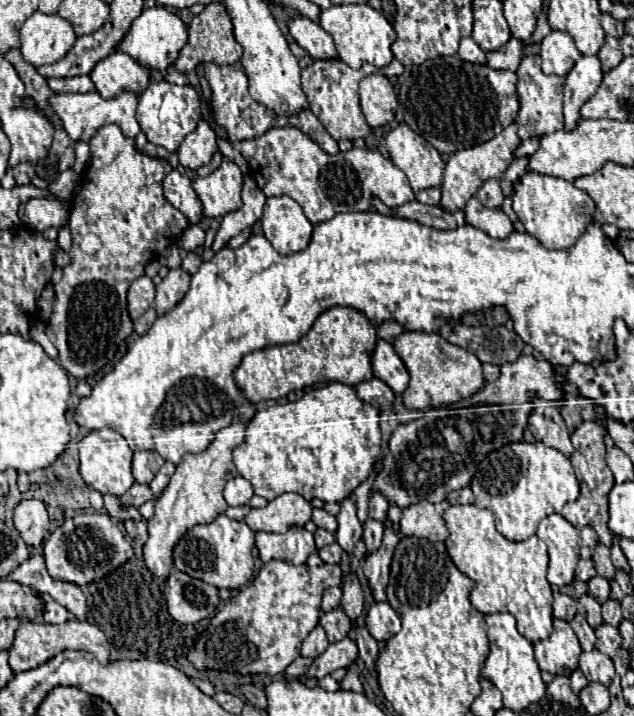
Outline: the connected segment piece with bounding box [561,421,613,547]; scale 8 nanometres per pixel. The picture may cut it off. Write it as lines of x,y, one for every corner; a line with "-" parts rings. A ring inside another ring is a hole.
583,421
571,435
571,443
575,451
570,456
570,461
580,484
580,495
571,505
563,507
561,515
579,529
588,525
593,527
599,541
611,547
613,535
609,531
607,521
609,521
608,495
609,489
613,487
613,475
606,464
606,446
603,437
605,437
605,427
599,425
597,421

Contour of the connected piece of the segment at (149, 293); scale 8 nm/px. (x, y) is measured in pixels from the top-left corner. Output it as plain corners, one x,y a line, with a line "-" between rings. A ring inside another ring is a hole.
139,277
131,283
127,291
127,311
133,321
137,321
153,303
155,299
155,285
149,277

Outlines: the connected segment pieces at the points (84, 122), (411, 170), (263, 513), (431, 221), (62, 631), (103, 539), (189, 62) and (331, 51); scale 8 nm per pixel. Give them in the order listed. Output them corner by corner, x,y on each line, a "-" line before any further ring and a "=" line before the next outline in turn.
89,91
89,93
61,93
61,95
53,95
51,97
51,107
53,111
59,115
65,131
69,133
69,137
73,141
89,141
91,135
107,125
107,123
115,123
121,127
121,131
127,137
135,137
141,127
135,119
135,109
137,109
137,95
131,91
123,91
121,95
113,97
113,99
103,99
97,91
=
401,123
387,133
385,145
391,161
407,175
413,191
441,185
445,163
439,151
407,123
=
283,493
277,499
269,501
263,509
251,509
245,517
245,523
253,531
271,531
285,533
291,525
305,525
311,521
313,505
299,493
=
409,201
401,207
397,207
395,211
399,213
399,217
413,219
421,225
427,225
427,227
433,227
433,229
443,229
443,231
453,229
455,226
461,227
465,223
465,213
463,211
447,213
437,205
431,207
431,205
419,203
419,201
=
71,619
67,623
61,623
61,625
47,625
47,623
35,623
35,621
21,623
19,629
15,631
15,643
9,649
9,667
15,673
29,671
29,669
35,669
35,667
47,663
49,659
53,659
55,655
59,655
59,651
67,651
67,649
89,651
89,653
93,653
97,657
97,661
101,665
109,663
107,637
95,625
91,625
87,621
=
77,513
65,519
43,541
47,573
57,581
69,581
79,587
101,581
103,577
117,571
121,565
125,565
129,559
133,559
133,555
133,545
127,541
117,521
107,513
=
211,3
205,7
203,13
195,15
191,25
189,25
189,43
187,49
183,49
183,53
179,55
179,61
175,61
175,69
183,75
191,73
197,69
197,65
201,63
215,63
215,65
233,65
241,59
241,49
239,43
235,41
233,33
231,33
231,19
227,17
227,13
223,13
223,7
219,3
=
297,15
287,23
291,37
305,49
313,59
333,59
337,57
333,37
315,21

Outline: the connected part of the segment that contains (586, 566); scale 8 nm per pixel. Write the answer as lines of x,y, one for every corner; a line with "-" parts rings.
581,559
577,563
577,569
575,569
575,577
581,579
581,581
589,581
591,577
595,575
595,567
591,559

